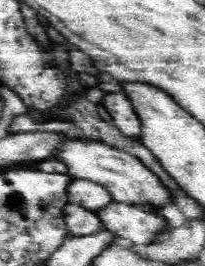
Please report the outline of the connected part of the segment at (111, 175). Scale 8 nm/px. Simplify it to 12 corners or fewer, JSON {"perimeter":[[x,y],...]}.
{"perimeter":[[65,138],[68,173],[147,210],[171,191],[139,158],[103,141]]}

